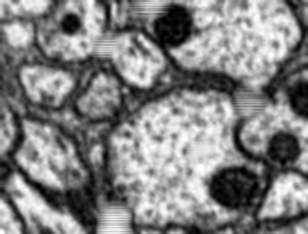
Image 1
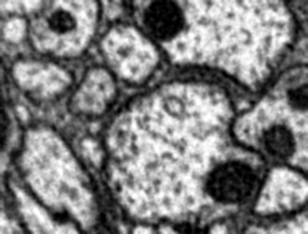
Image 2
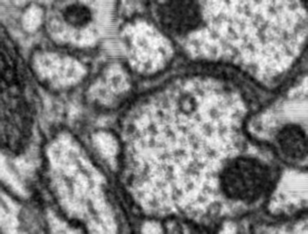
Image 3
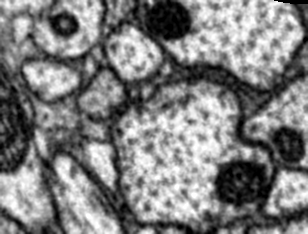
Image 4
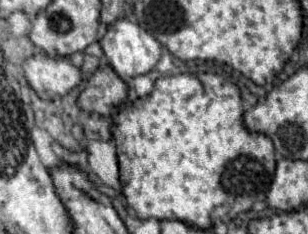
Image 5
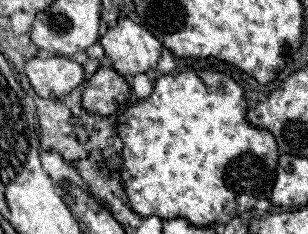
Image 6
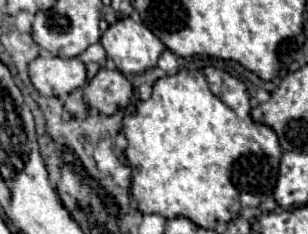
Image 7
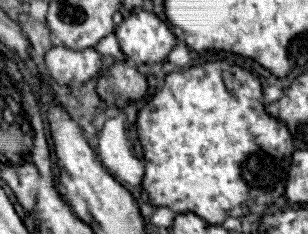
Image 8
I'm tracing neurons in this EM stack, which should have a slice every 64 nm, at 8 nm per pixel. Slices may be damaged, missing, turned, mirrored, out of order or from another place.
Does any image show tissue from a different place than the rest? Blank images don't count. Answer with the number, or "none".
none

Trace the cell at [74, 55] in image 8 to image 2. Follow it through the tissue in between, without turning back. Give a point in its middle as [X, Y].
[42, 80]

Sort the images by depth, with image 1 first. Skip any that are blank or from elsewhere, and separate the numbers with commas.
1, 2, 3, 4, 5, 6, 7, 8

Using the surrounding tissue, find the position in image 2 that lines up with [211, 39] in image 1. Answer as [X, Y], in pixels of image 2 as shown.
[203, 35]

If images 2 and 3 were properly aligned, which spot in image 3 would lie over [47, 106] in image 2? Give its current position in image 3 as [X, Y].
[59, 98]

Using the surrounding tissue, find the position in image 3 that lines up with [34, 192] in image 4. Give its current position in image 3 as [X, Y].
[42, 181]

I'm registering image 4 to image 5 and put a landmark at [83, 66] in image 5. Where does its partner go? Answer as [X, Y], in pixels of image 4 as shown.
[86, 69]

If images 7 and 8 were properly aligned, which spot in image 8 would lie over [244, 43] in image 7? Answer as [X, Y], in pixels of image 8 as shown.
[257, 41]

